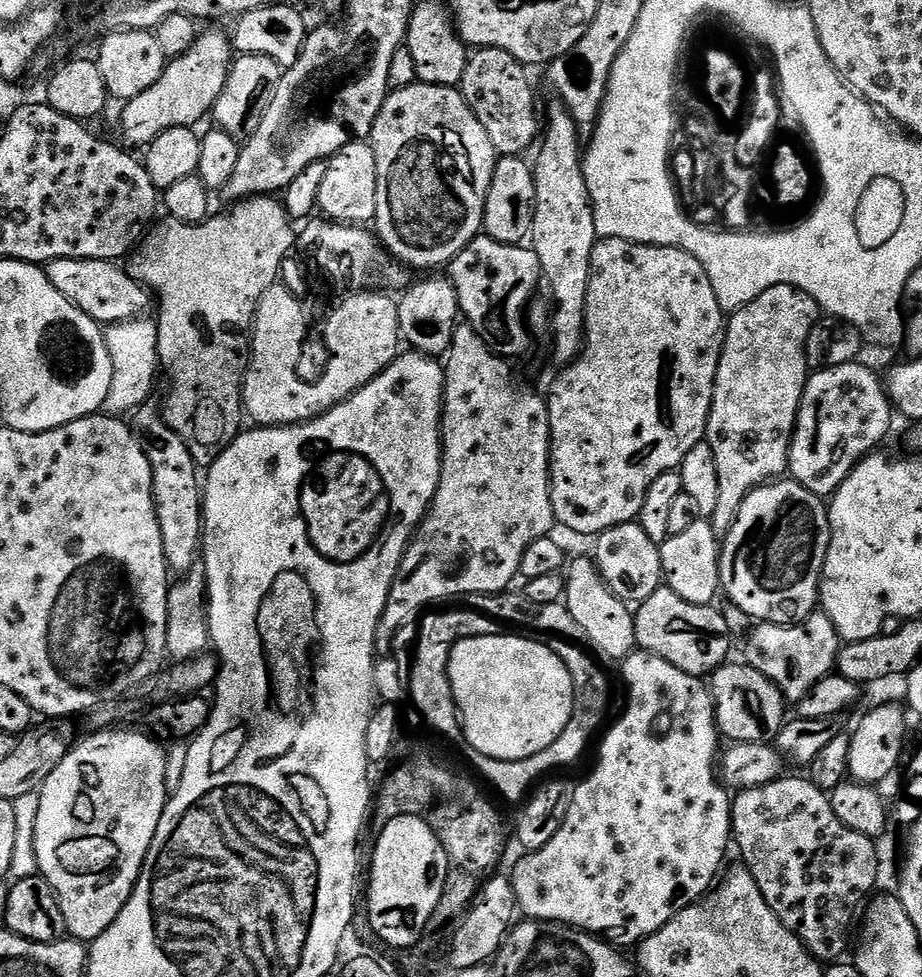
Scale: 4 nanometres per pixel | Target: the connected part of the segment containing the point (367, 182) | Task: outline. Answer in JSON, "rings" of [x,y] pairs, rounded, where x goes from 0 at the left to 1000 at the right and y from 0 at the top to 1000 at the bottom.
{"rings":[[[384,143],[371,149],[371,154],[355,165],[355,170],[349,194],[345,194],[343,211],[346,220],[366,229],[402,230],[410,215],[410,166],[406,166],[402,146]]]}

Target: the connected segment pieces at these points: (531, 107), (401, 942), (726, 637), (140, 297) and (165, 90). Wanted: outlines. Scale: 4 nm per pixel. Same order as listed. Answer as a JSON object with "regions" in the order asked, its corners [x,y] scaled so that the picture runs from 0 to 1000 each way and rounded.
{"regions":[[[[522,49],[509,56],[497,87],[503,103],[512,110],[518,125],[523,125],[523,133],[527,133],[542,160],[568,160],[587,138],[588,119],[581,116],[581,94],[573,74],[574,71],[549,51]]],[[[459,834],[433,835],[411,849],[408,869],[403,872],[403,902],[399,905],[399,946],[403,954],[416,966],[425,970],[450,971],[458,961],[458,955],[466,944],[466,936],[484,916],[482,904],[486,901],[488,881],[473,852],[464,844]]],[[[718,600],[688,626],[690,633],[690,658],[697,666],[714,673],[722,673],[727,682],[735,682],[749,692],[771,693],[791,675],[794,667],[795,648],[790,646],[787,633],[780,621],[744,616],[731,604]]],[[[63,264],[50,272],[59,297],[67,301],[80,313],[85,313],[110,334],[131,332],[133,328],[146,328],[157,322],[156,314],[163,307],[162,296],[139,282],[129,269],[119,266],[81,266]]],[[[234,27],[227,29],[230,29],[227,33],[218,32],[214,36],[210,47],[206,47],[202,55],[185,58],[179,64],[176,80],[171,80],[163,92],[154,92],[150,100],[131,110],[134,112],[130,115],[130,139],[140,153],[159,153],[171,137],[190,131],[208,131],[229,116],[236,96],[241,96],[241,88],[245,88],[247,73],[252,71],[254,48],[246,32],[238,33]]]]}

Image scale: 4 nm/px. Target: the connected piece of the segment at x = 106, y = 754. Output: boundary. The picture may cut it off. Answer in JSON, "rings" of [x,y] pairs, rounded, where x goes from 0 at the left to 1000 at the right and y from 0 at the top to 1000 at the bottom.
{"rings":[[[130,747],[101,749],[92,752],[92,757],[84,756],[75,765],[72,776],[67,776],[67,780],[63,780],[63,784],[54,792],[54,796],[50,796],[41,808],[43,820],[41,821],[40,843],[37,845],[37,870],[40,872],[40,882],[43,887],[42,896],[47,897],[50,903],[54,903],[54,907],[61,913],[63,923],[67,927],[70,955],[77,961],[88,964],[99,964],[107,960],[121,947],[124,940],[128,940],[132,927],[137,927],[137,923],[150,903],[154,886],[158,882],[163,862],[167,862],[171,841],[176,841],[178,826],[182,823],[184,814],[180,809],[180,770],[175,758],[166,755],[156,747],[153,749],[126,748]]]}

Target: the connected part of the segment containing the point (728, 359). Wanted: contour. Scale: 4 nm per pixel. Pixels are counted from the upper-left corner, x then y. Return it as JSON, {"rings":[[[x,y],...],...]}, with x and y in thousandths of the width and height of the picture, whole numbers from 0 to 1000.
{"rings":[[[849,291],[833,295],[822,301],[818,309],[806,311],[789,324],[766,443],[766,452],[770,461],[774,461],[774,477],[779,477],[779,518],[774,518],[774,526],[770,530],[774,547],[779,550],[784,551],[790,546],[805,514],[818,501],[855,483],[855,462],[863,438],[863,421],[868,418],[879,384],[875,371],[870,366],[859,368],[859,363],[871,361],[874,346],[890,323],[890,313],[879,305],[879,301]]]}

